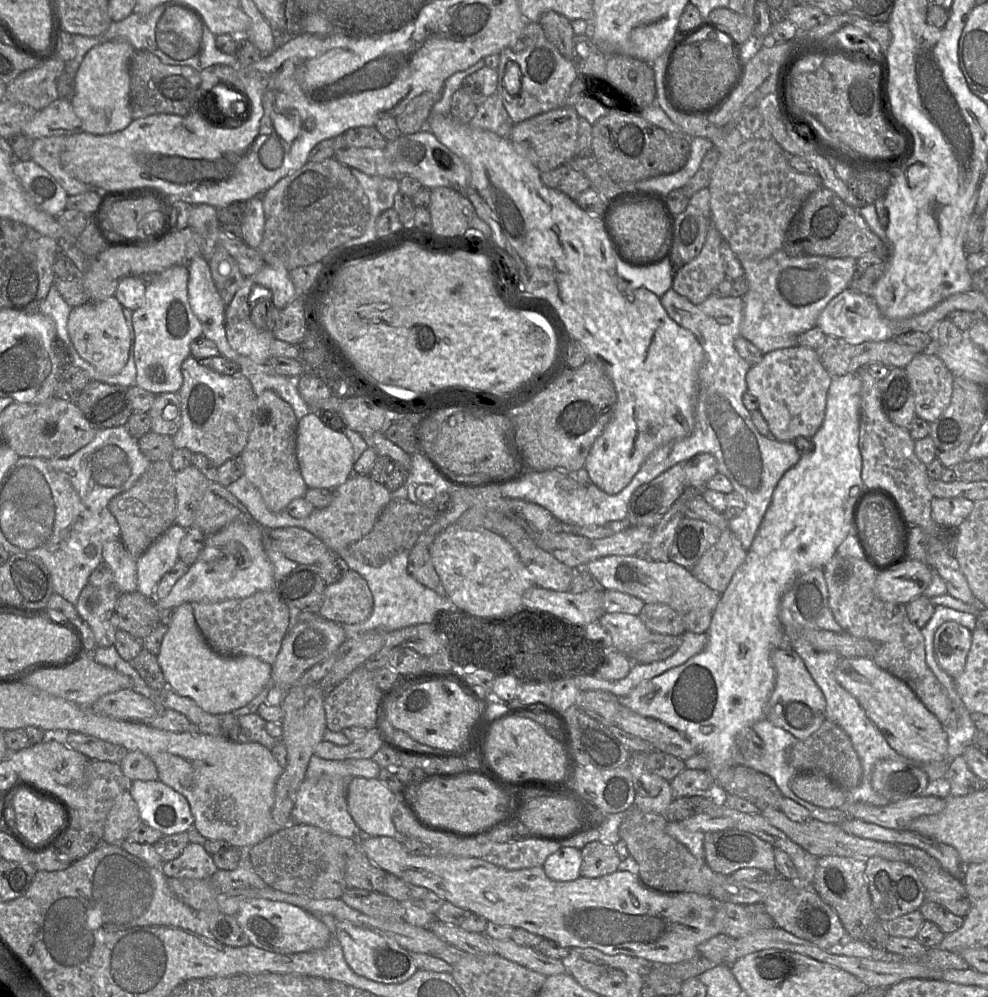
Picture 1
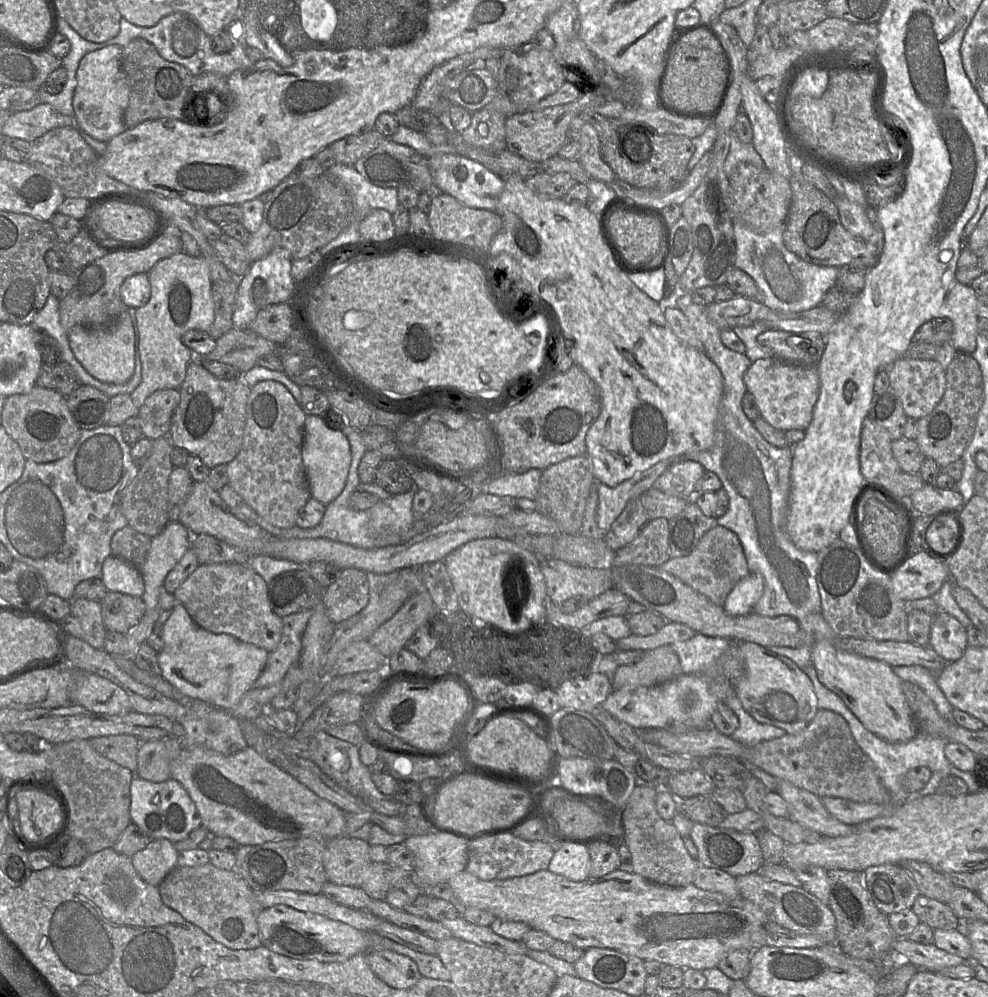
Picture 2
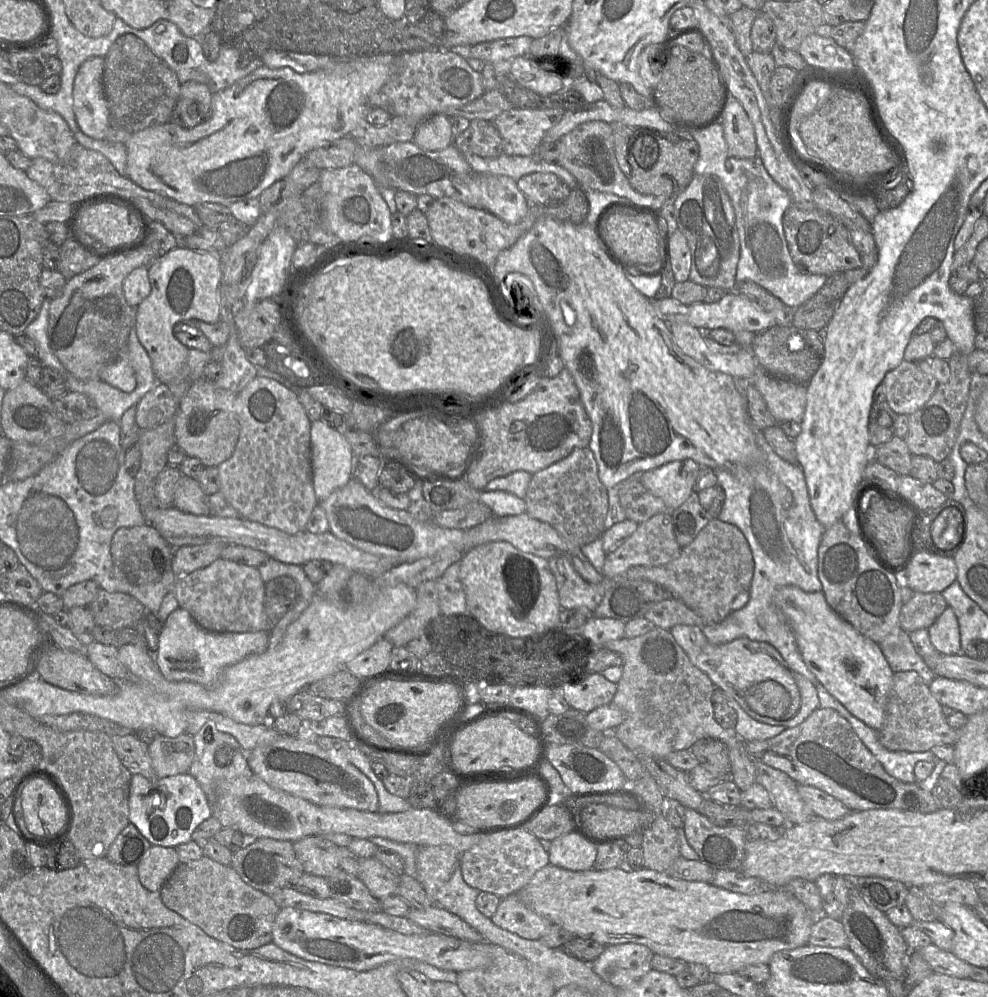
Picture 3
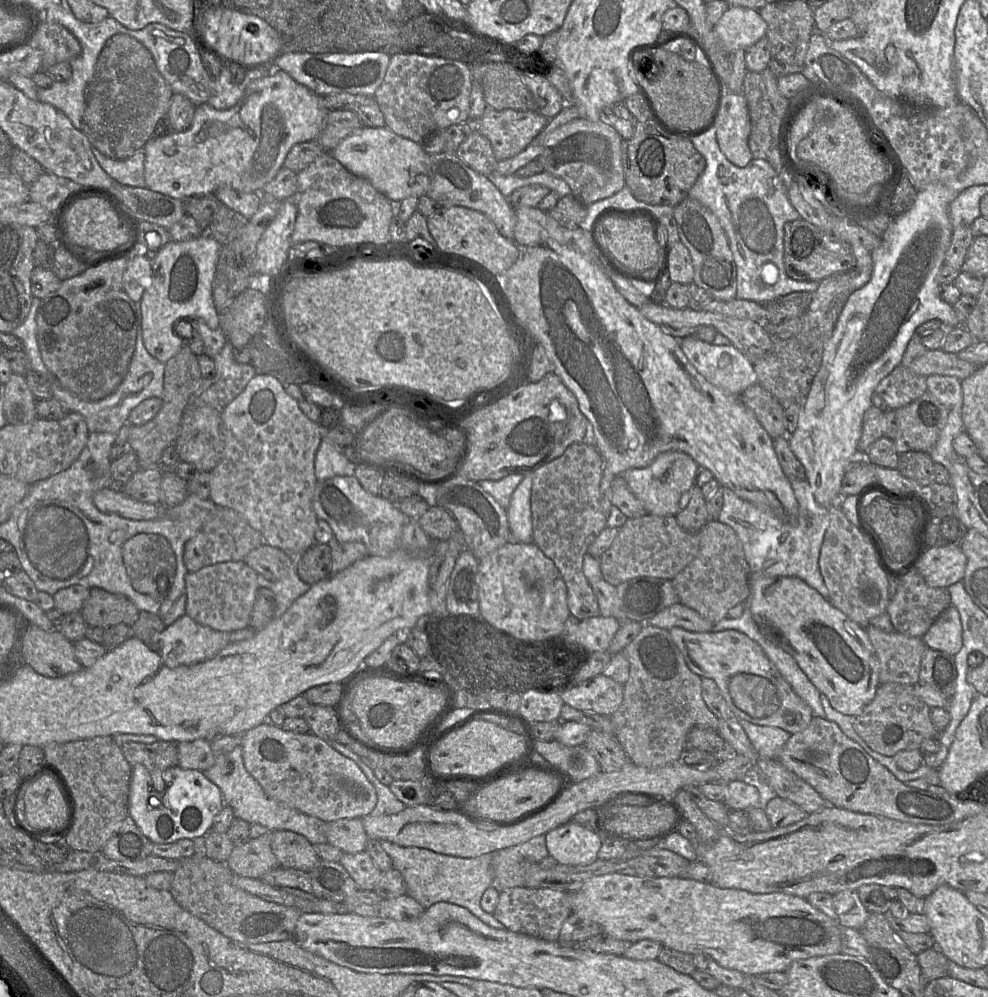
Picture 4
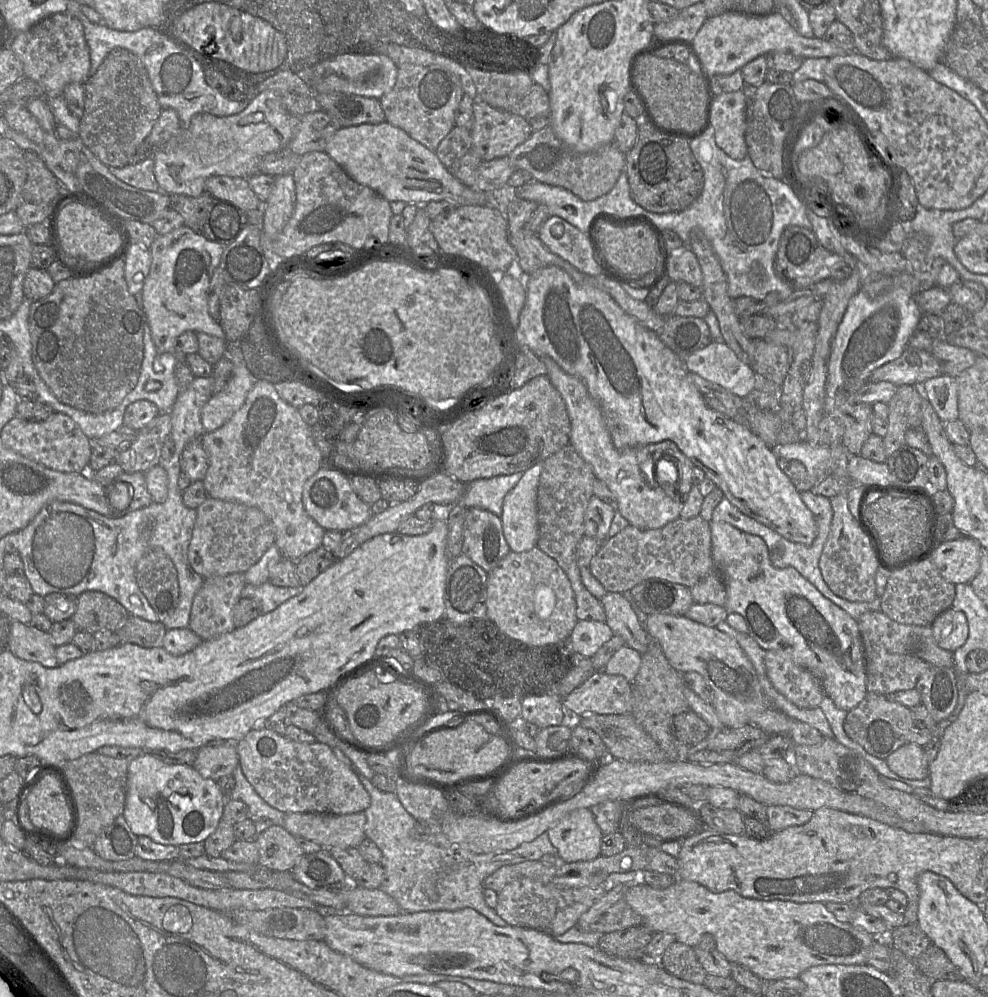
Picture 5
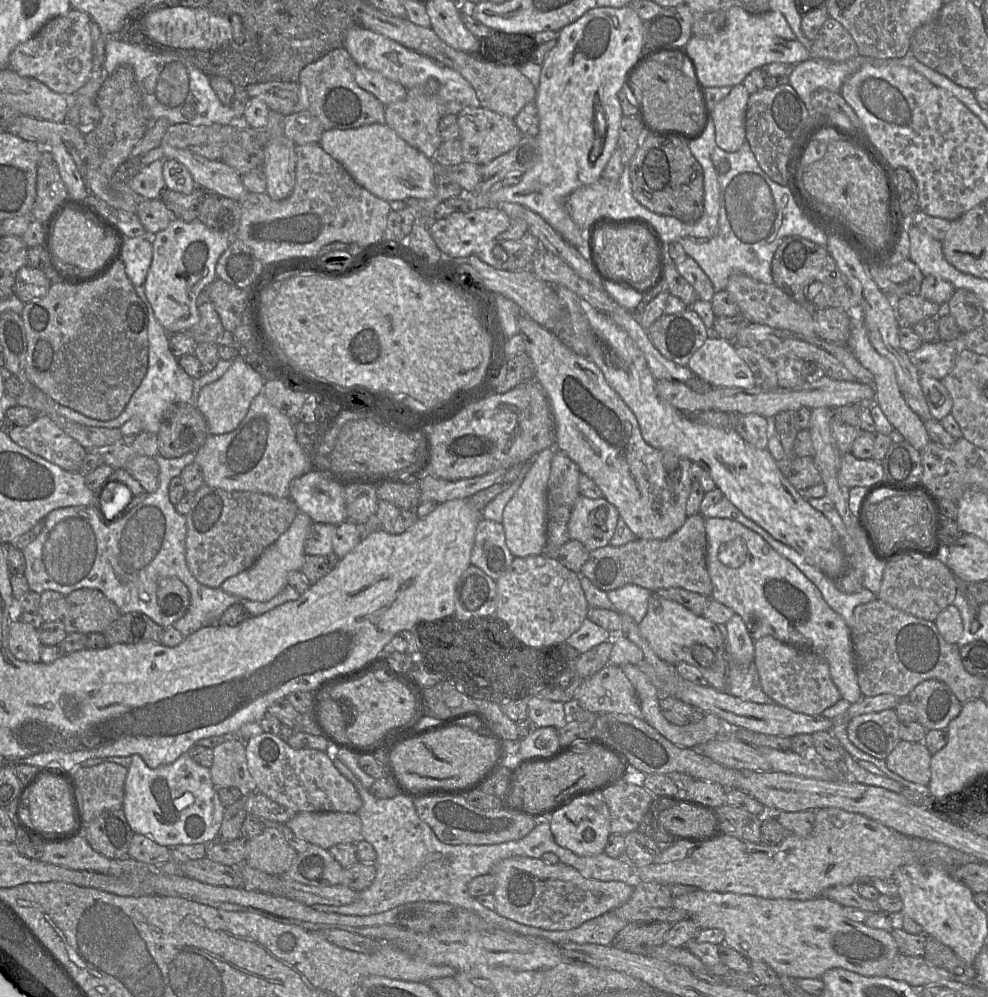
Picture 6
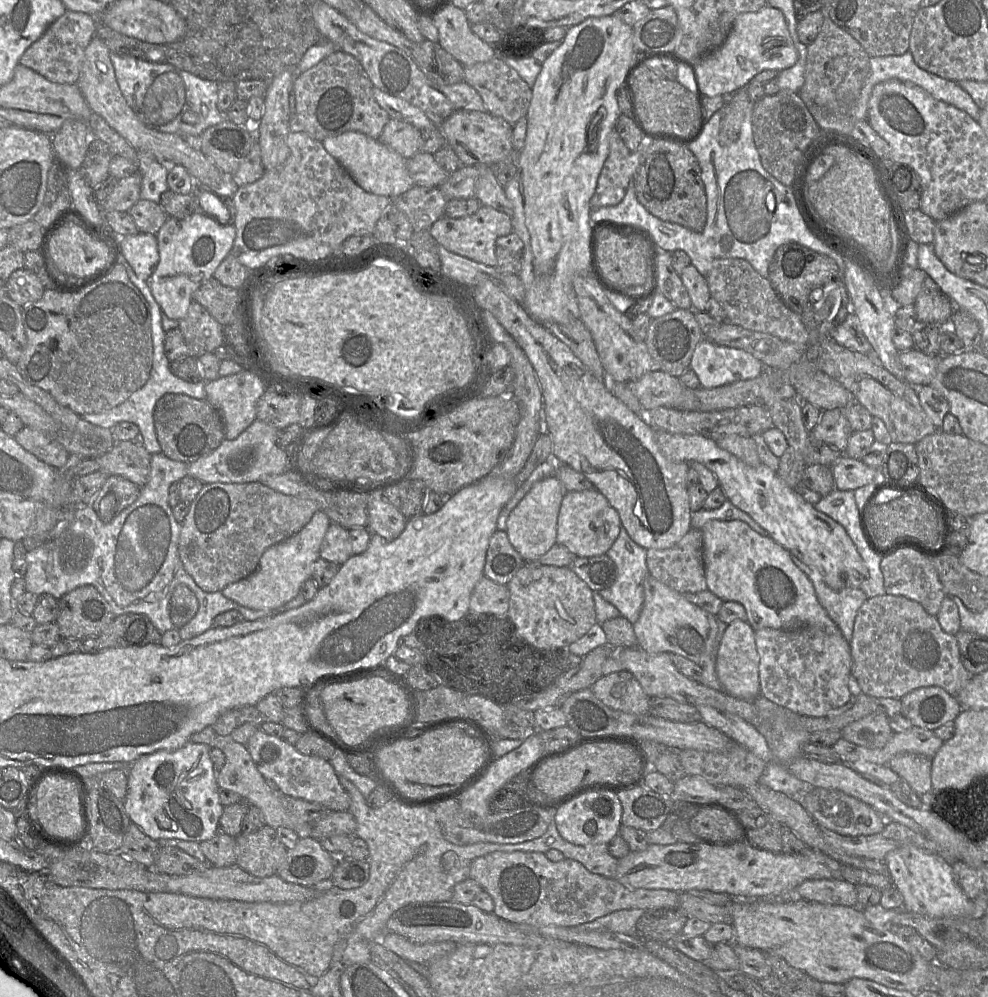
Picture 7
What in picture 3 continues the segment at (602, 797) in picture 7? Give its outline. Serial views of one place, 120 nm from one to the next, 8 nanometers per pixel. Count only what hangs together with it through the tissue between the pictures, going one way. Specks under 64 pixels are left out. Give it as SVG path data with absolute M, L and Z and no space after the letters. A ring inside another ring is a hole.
M582 828L571 829L570 832L563 834L551 842L549 850L549 863L571 871L586 871L594 866L597 856L597 848L602 845L594 836L589 835Z

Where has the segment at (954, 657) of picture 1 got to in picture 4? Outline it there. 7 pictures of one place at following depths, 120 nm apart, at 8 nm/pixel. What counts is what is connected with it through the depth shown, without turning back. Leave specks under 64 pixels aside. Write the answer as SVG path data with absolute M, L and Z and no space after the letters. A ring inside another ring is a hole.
M949 606L935 620L923 641L927 647L955 656L962 647L962 624L960 614L954 606Z

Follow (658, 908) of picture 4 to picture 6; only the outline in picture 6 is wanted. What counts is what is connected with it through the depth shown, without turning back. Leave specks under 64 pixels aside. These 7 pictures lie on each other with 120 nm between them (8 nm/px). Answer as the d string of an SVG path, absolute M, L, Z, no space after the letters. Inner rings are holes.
M697 889L692 893L674 897L674 906L688 913L688 919L692 920L700 929L720 929L724 932L724 943L742 954L748 961L761 961L766 963L780 976L788 976L793 979L813 979L821 978L822 975L833 968L843 968L863 976L886 976L886 971L894 957L899 953L895 939L891 931L874 929L866 926L864 923L854 922L848 919L843 913L843 906L835 901L826 899L822 896L809 900L796 899L766 899L759 896L748 894L735 894L732 892L715 892Z

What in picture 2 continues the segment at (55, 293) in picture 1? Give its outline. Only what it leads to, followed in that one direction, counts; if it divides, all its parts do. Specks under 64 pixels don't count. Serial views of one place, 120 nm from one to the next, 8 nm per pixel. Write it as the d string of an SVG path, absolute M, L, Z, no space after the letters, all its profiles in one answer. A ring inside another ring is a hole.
M50 294L44 307L36 314L32 325L40 332L46 332L53 337L58 343L58 347L62 354L62 350L68 347L68 331L63 328L60 322L60 300Z

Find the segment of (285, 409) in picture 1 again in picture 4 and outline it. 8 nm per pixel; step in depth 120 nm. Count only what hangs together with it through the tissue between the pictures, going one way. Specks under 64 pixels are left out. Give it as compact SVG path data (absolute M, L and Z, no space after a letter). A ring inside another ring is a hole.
M256 374L248 382L245 389L228 406L222 409L221 435L224 442L223 455L216 467L209 472L210 500L217 507L224 507L237 512L253 529L262 535L265 544L280 548L292 556L300 556L315 543L314 535L318 518L312 505L314 490L317 484L314 473L314 458L321 439L324 436L324 430L300 410L298 401L285 391L284 385L278 379L271 375Z

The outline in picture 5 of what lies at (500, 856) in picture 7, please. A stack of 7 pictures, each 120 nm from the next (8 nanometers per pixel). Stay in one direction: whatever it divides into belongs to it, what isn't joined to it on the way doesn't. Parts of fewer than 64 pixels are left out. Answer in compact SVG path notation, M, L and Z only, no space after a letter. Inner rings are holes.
M519 878L498 893L495 911L508 925L540 930L556 937L576 926L580 916L606 892L603 883L595 887L558 888Z

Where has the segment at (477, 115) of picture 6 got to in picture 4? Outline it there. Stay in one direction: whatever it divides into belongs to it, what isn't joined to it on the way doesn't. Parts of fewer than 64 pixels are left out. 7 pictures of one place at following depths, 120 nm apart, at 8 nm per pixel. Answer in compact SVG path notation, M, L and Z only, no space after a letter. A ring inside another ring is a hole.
M487 105L481 118L472 123L490 141L497 161L502 161L523 151L548 122L538 111L495 110Z

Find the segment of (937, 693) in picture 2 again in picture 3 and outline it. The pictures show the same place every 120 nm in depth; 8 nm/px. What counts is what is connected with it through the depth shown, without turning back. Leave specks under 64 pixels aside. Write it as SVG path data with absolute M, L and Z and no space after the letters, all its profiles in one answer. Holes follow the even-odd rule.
M896 628L879 645L894 674L907 671L916 672L923 682L928 687L930 686L936 676L915 651L909 633Z

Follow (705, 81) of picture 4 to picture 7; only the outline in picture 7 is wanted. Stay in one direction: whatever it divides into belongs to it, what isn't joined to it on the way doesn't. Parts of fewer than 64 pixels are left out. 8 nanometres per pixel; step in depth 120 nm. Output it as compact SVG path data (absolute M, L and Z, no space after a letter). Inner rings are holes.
M646 65L638 68L630 77L635 101L635 112L644 128L651 132L687 137L699 124L699 109L694 94L676 80L669 80L660 72Z

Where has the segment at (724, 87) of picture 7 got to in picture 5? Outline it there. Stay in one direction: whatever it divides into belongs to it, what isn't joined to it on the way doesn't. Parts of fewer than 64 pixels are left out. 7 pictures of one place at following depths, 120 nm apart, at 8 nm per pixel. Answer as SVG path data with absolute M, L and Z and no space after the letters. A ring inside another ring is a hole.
M725 12L708 18L690 42L705 79L715 75L729 75L741 70L744 65L770 52L789 52L806 58L831 58L846 55L841 48L821 38L801 36L778 12L765 16L751 16L738 12Z

